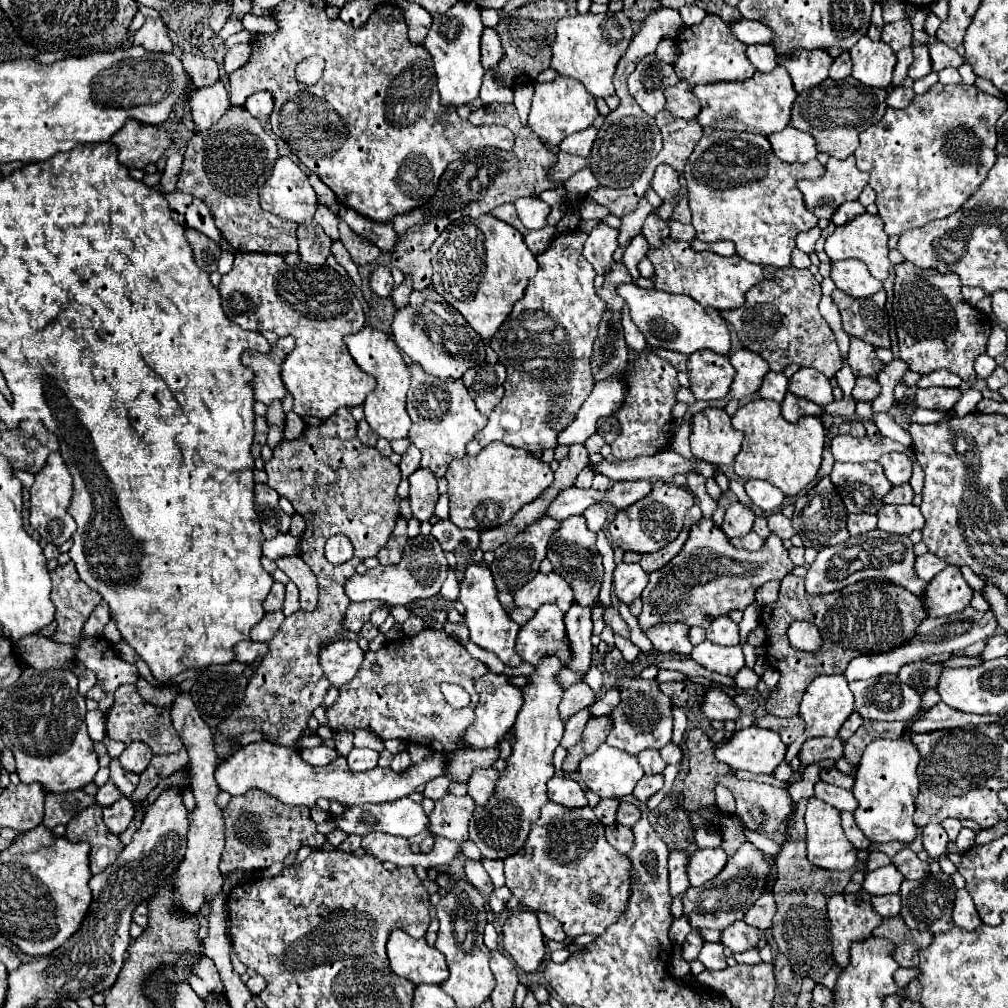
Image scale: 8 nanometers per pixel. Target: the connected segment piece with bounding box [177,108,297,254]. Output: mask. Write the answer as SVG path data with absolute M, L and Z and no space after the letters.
M229 108L217 124L213 124L205 132L197 132L183 154L183 166L177 178L177 190L185 194L193 194L209 204L215 216L215 224L221 230L223 238L241 252L297 252L297 226L295 222L287 222L275 218L275 214L267 214L259 206L259 188L271 176L273 164L277 160L277 144L275 140L261 128L259 120L249 114L245 108Z

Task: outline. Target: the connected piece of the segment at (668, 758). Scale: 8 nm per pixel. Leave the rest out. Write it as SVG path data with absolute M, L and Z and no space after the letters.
M667 744L661 748L661 756L667 764L679 764L681 762L681 748L677 744Z

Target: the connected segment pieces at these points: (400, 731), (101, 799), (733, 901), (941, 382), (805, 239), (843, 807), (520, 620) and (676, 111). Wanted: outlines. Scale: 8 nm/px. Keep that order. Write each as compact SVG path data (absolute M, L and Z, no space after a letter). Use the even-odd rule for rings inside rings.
M421 630L413 638L399 638L379 652L365 652L363 668L347 684L341 686L341 694L333 706L327 708L329 728L335 732L353 732L357 728L367 728L387 738L399 738L403 742L415 742L431 750L455 750L467 726L475 720L475 706L479 696L475 694L473 680L467 676L485 676L489 668L475 660L463 644L439 630ZM373 666L379 666L381 672L373 672ZM441 684L459 684L469 696L471 704L457 710L447 704Z
M109 780L105 786L101 786L101 788L99 788L99 792L95 794L95 800L97 800L97 804L99 804L99 806L103 806L103 808L105 808L105 806L109 806L109 804L117 802L121 796L123 796L123 794L117 790L117 786Z
M743 842L735 856L727 862L727 866L717 874L711 882L705 882L699 888L689 888L683 898L685 914L693 928L717 928L725 930L735 920L743 920L747 910L755 904L755 900L767 890L771 864L765 858L767 854L761 852L751 842Z
M935 370L927 376L923 376L917 382L917 388L929 388L929 386L947 386L947 388L957 388L961 384L961 378L951 374L949 370Z
M813 228L813 230L807 230L807 232L801 232L797 236L797 248L811 254L815 250L815 242L819 240L821 236L821 228Z
M821 780L815 784L815 798L835 806L841 812L855 812L857 810L857 800L849 790L839 788L839 786L831 786Z
M515 608L509 612L509 616L519 624L519 626L525 626L533 616L535 616L535 610L531 608Z
M679 82L665 92L665 110L669 110L677 118L691 120L699 114L699 100L693 96L691 86L687 82Z

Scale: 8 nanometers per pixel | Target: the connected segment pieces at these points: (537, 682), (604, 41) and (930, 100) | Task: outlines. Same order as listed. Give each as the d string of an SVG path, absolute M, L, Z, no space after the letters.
M543 658L535 674L531 674L531 686L523 688L525 704L521 706L513 726L517 740L511 746L513 754L507 758L507 770L501 774L491 800L485 806L477 806L469 822L469 838L475 840L483 858L505 860L523 850L531 824L539 818L541 808L549 802L547 782L555 776L553 752L563 738L563 722L557 714L563 690L555 682L555 674L561 668L563 666L557 662L557 658Z
M623 12L607 14L577 14L573 18L561 18L557 22L557 38L553 44L553 54L549 68L557 70L561 76L579 80L589 94L595 98L607 98L613 90L613 74L619 58L625 54L633 38L633 24Z
M935 84L925 94L913 98L911 106L903 110L887 108L885 116L859 134L859 148L855 150L855 160L859 170L871 174L869 186L877 194L877 210L885 222L885 232L889 236L903 234L907 230L925 226L933 220L947 218L955 214L963 202L981 186L995 162L995 122L1007 110L1007 104L995 96L981 92L977 86L967 84Z

